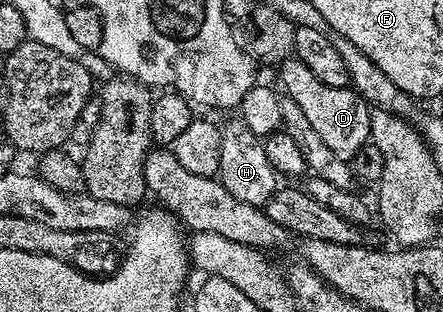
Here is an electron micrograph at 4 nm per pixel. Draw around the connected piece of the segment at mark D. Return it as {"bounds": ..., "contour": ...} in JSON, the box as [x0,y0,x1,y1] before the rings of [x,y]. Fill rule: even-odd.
{"bounds":[278,58,372,161],"contour":[[[289,58],[278,65],[280,80],[284,83],[283,93],[294,102],[298,102],[298,107],[302,109],[302,114],[306,114],[306,119],[310,121],[310,126],[314,126],[314,131],[338,158],[351,161],[352,156],[358,149],[369,143],[372,134],[372,113],[367,100],[363,100],[357,94],[356,89],[349,86],[339,88],[330,86],[316,77],[302,61]]]}

